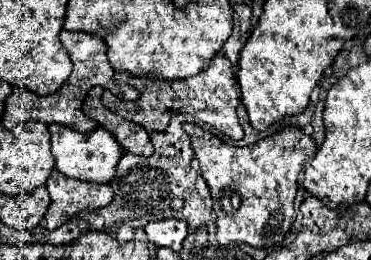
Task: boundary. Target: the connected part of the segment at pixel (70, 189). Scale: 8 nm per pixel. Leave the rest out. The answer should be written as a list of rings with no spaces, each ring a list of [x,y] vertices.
[[[53,171],[47,179],[51,205],[45,215],[45,227],[49,231],[67,223],[83,209],[107,207],[113,201],[113,189],[109,185],[93,185],[71,179],[59,171]]]

